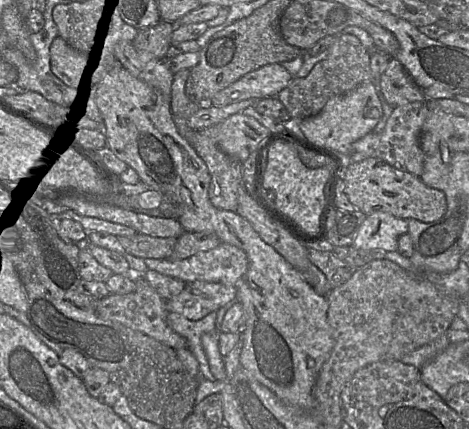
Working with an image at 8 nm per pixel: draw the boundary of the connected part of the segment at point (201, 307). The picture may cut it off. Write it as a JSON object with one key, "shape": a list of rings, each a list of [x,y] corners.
{"shape":[[[194,281],[187,283],[176,297],[165,300],[169,313],[179,313],[197,321],[235,299],[237,288],[219,282]]]}

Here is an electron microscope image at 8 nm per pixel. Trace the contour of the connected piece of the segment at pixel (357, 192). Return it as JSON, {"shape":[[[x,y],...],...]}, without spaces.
{"shape":[[[366,158],[349,164],[343,174],[344,192],[351,204],[366,215],[389,212],[404,220],[416,219],[424,223],[439,220],[447,210],[445,193],[428,187],[420,177],[404,172],[378,158]]]}

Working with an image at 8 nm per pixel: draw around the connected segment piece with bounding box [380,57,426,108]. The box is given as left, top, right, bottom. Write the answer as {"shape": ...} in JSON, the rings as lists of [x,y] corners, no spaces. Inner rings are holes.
{"shape":[[[390,57],[387,69],[380,78],[380,86],[386,102],[394,108],[413,102],[426,102],[423,89],[393,57]]]}

